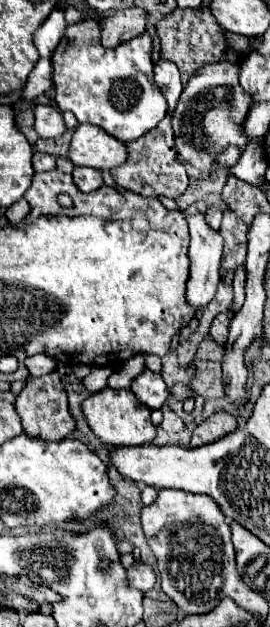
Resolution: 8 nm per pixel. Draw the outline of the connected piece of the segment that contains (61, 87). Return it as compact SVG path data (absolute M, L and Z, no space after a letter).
M84 19L74 25L68 25L64 39L56 47L52 55L52 81L56 87L56 105L60 111L72 111L80 123L92 123L108 131L112 137L128 143L138 139L140 135L154 129L164 115L168 113L166 99L162 91L156 87L152 75L154 75L154 63L152 63L152 37L148 33L138 35L136 39L130 39L126 43L120 43L118 47L106 49L100 43L100 23L96 19Z

